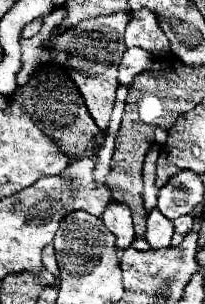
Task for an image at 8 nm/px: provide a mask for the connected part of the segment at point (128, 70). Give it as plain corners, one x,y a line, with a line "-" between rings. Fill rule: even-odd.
129,47
125,53
123,53
123,59
121,59
121,65
119,65
119,83
123,85
129,85
133,83
133,77
137,73
143,73
147,69
151,69
155,63
155,57
139,47

